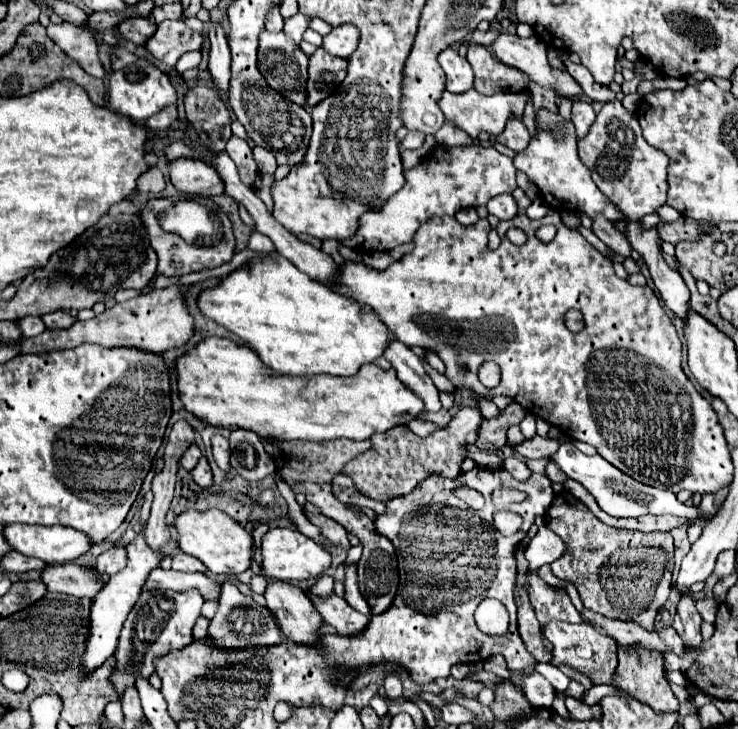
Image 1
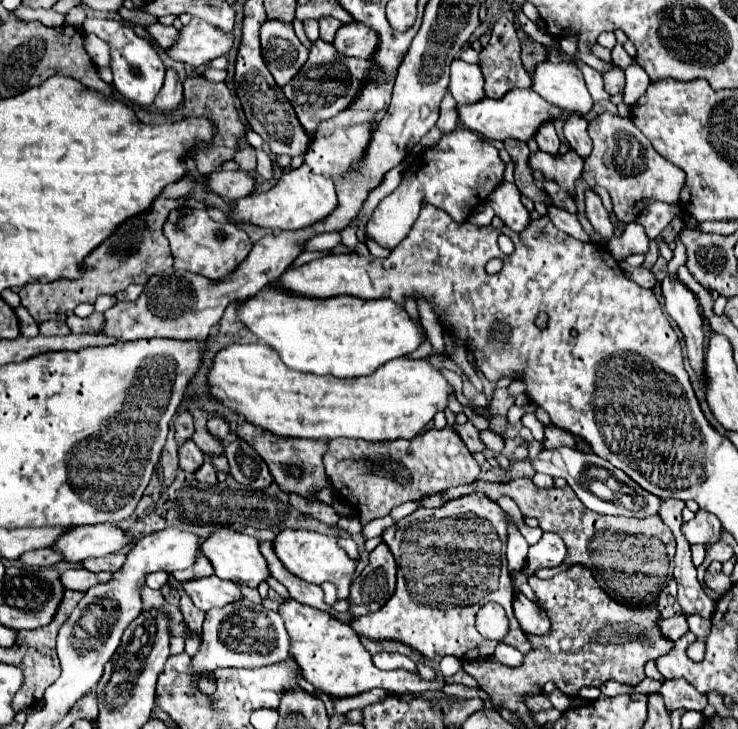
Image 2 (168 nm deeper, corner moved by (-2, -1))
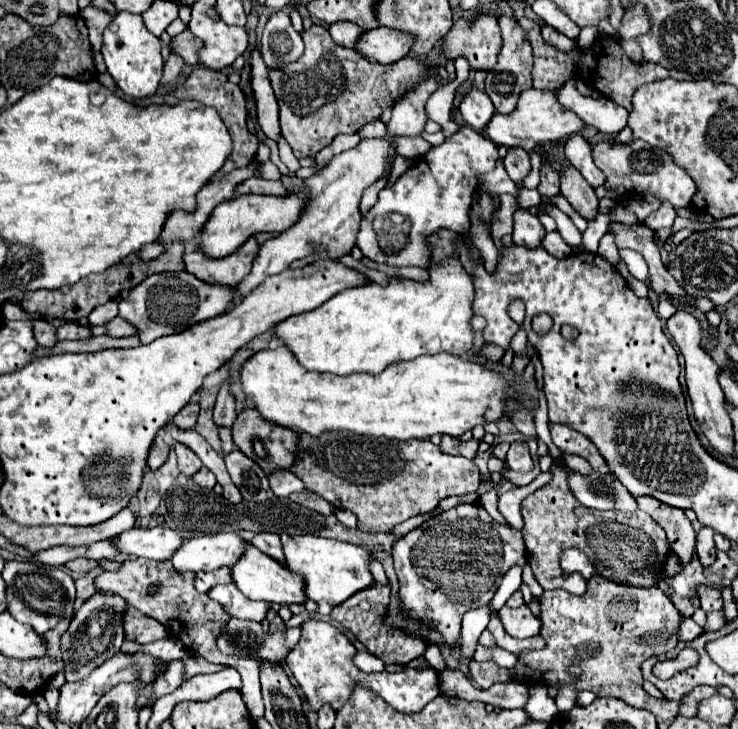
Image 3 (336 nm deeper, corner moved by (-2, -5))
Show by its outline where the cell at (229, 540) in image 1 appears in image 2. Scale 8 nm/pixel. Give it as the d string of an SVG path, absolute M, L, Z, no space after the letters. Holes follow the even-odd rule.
M227 528L215 530L207 540L203 540L201 554L205 554L211 560L215 574L223 580L231 580L231 582L237 582L237 584L245 584L249 588L257 588L261 582L265 582L269 578L267 560L259 552L257 540L253 536L243 534L243 532L235 532L231 528L229 530Z

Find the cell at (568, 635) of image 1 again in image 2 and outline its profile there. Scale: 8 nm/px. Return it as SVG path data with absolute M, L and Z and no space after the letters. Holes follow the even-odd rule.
M517 594L513 600L515 618L519 620L519 626L525 634L547 634L549 632L549 618L543 608L539 608L535 602L527 600L523 594Z

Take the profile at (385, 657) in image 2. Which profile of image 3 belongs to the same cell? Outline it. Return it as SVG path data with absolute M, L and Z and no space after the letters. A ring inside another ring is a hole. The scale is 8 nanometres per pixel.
M359 652L355 656L355 664L357 668L365 670L365 672L379 672L385 670L385 662L381 658L375 658L371 652Z

